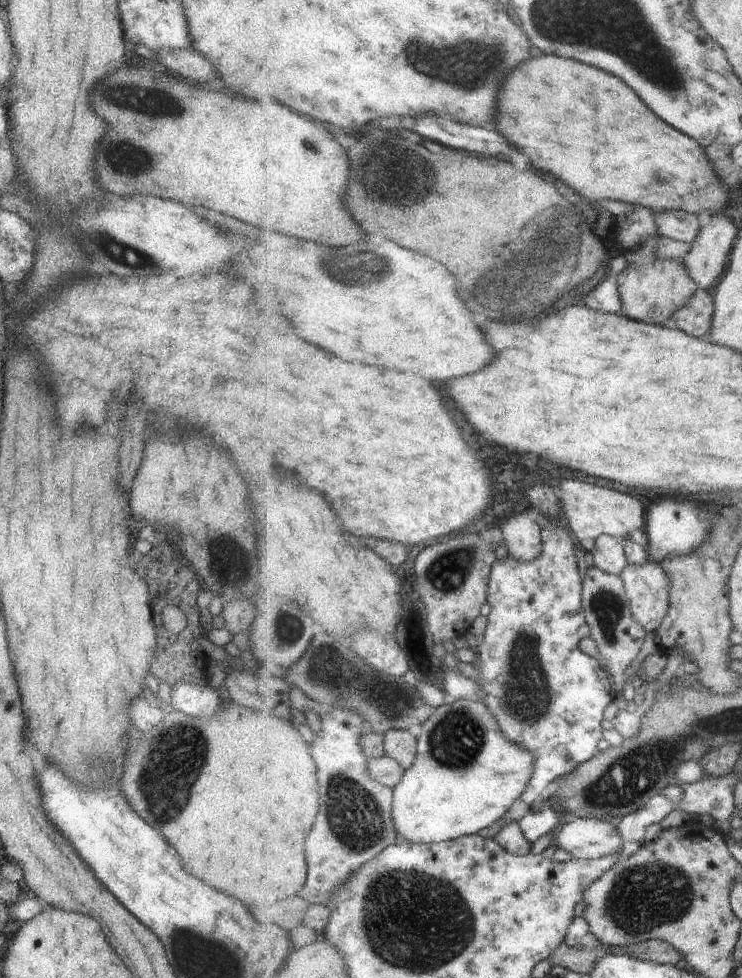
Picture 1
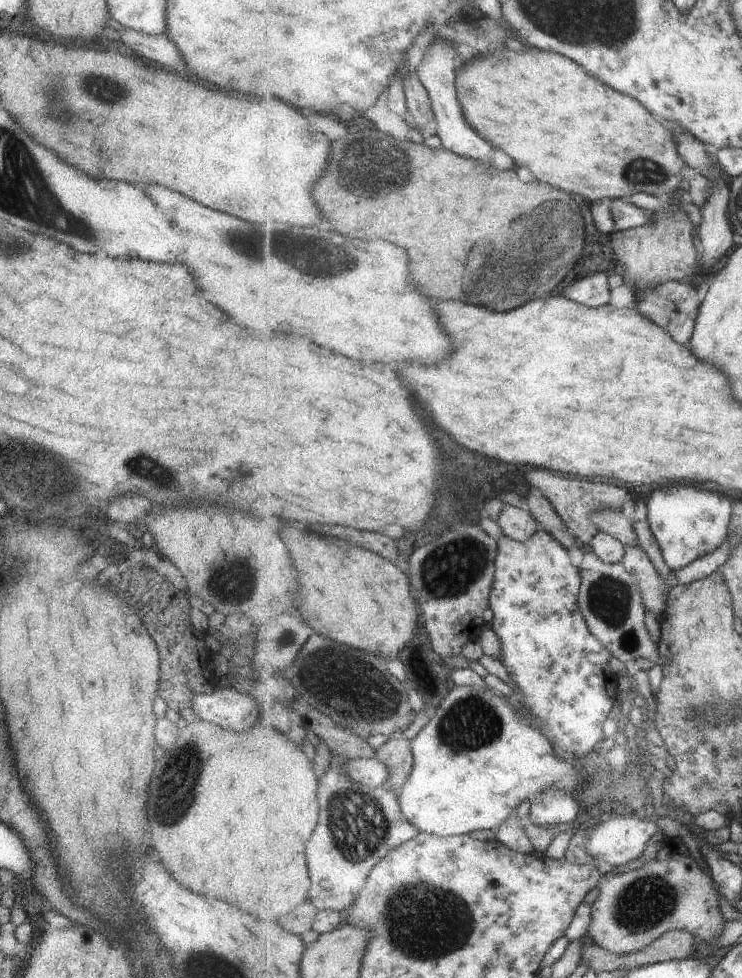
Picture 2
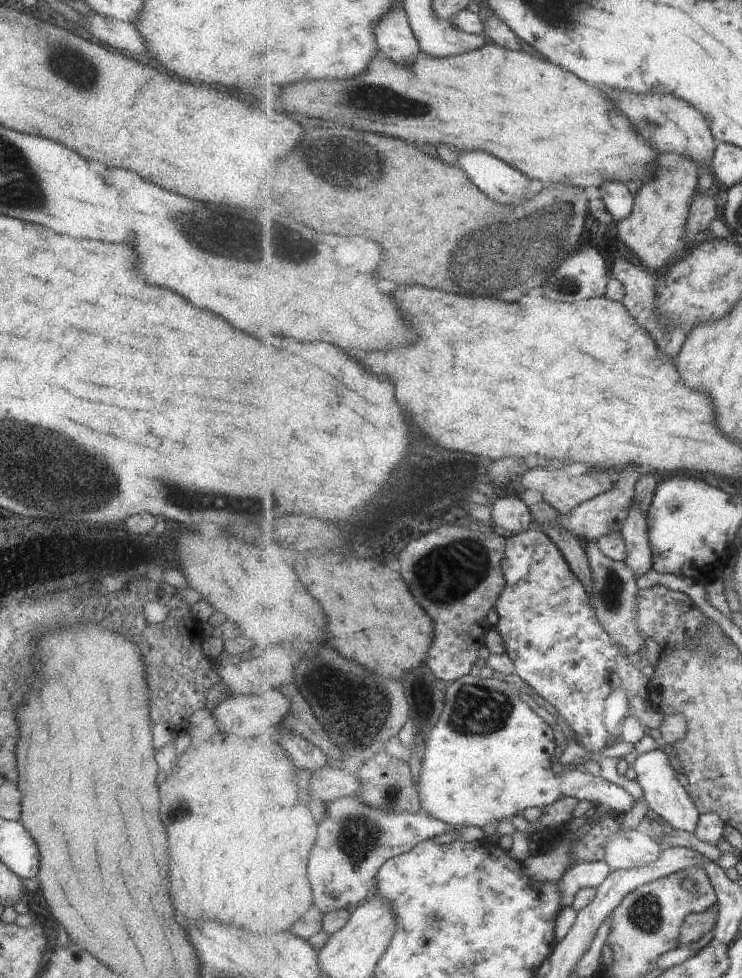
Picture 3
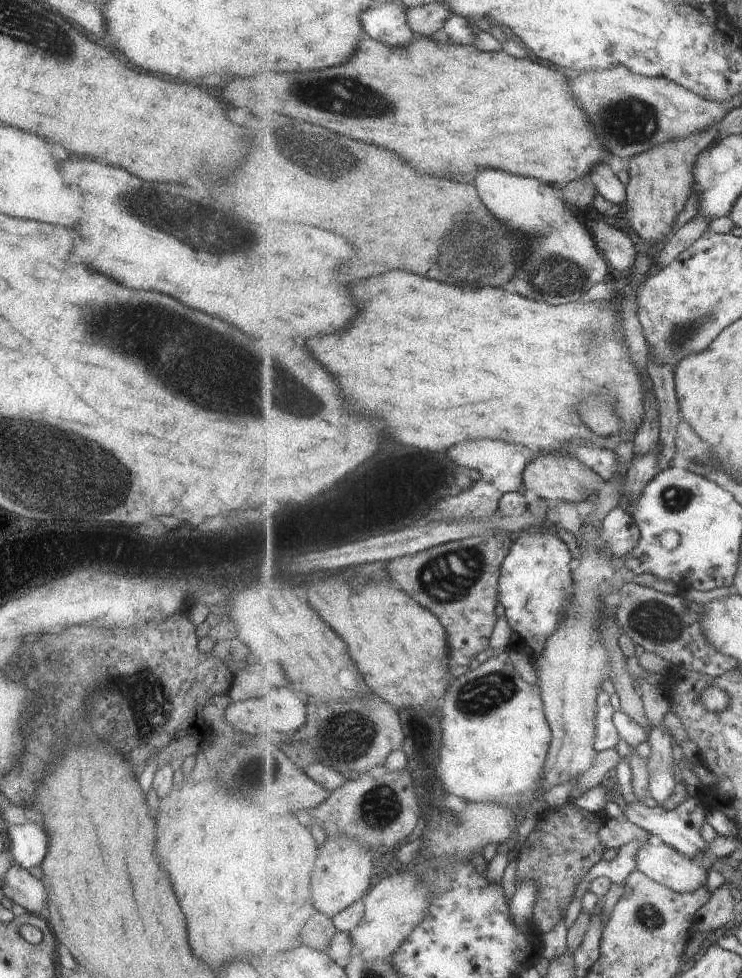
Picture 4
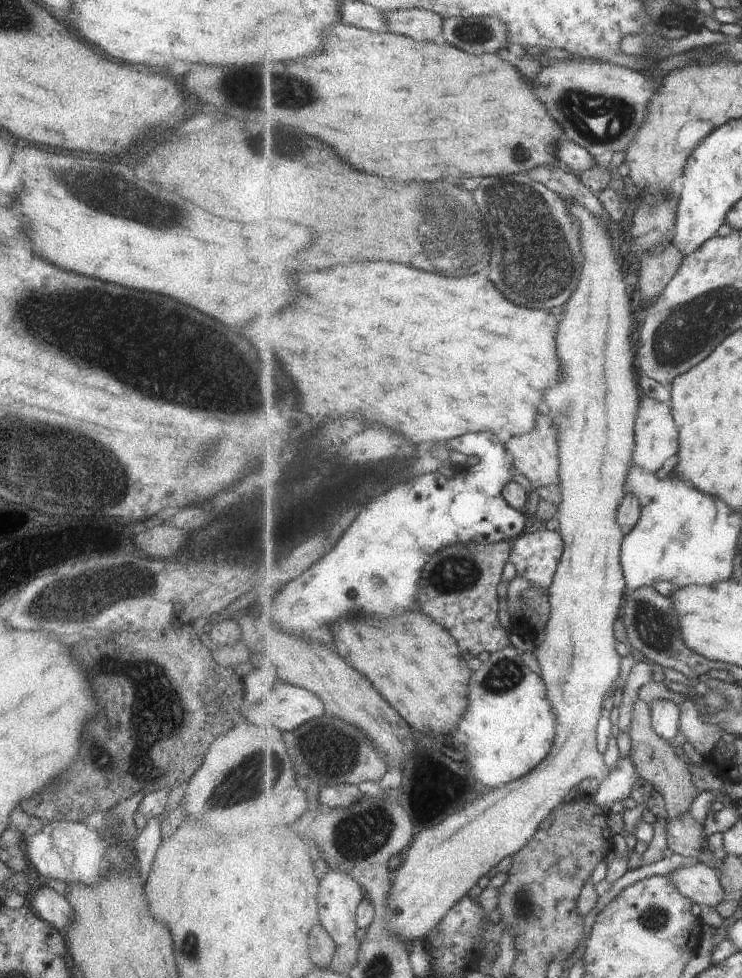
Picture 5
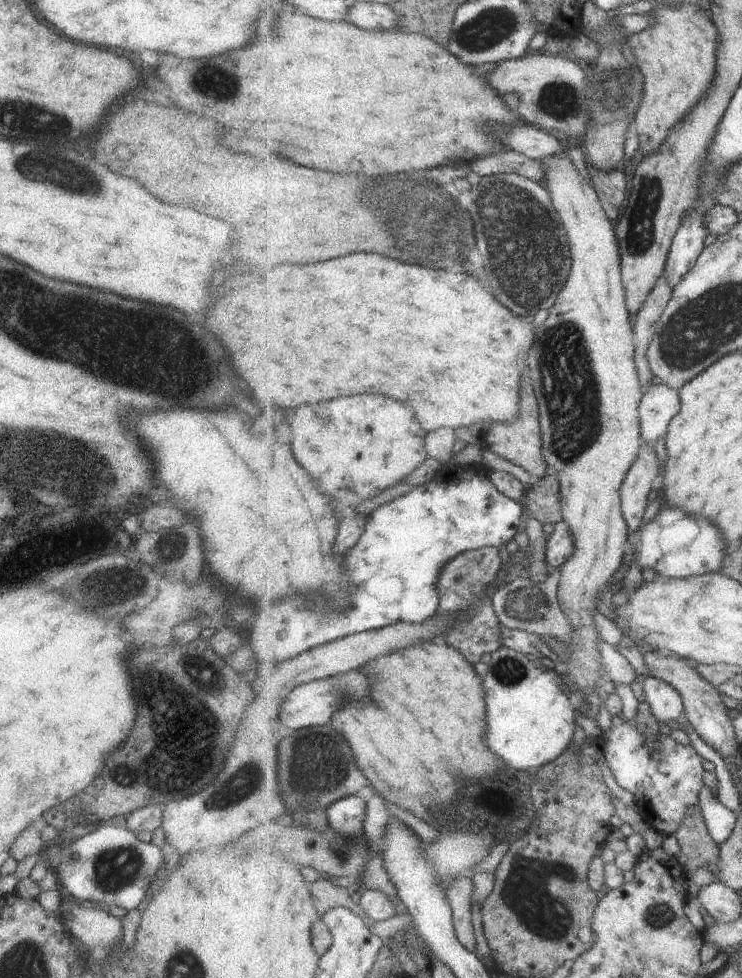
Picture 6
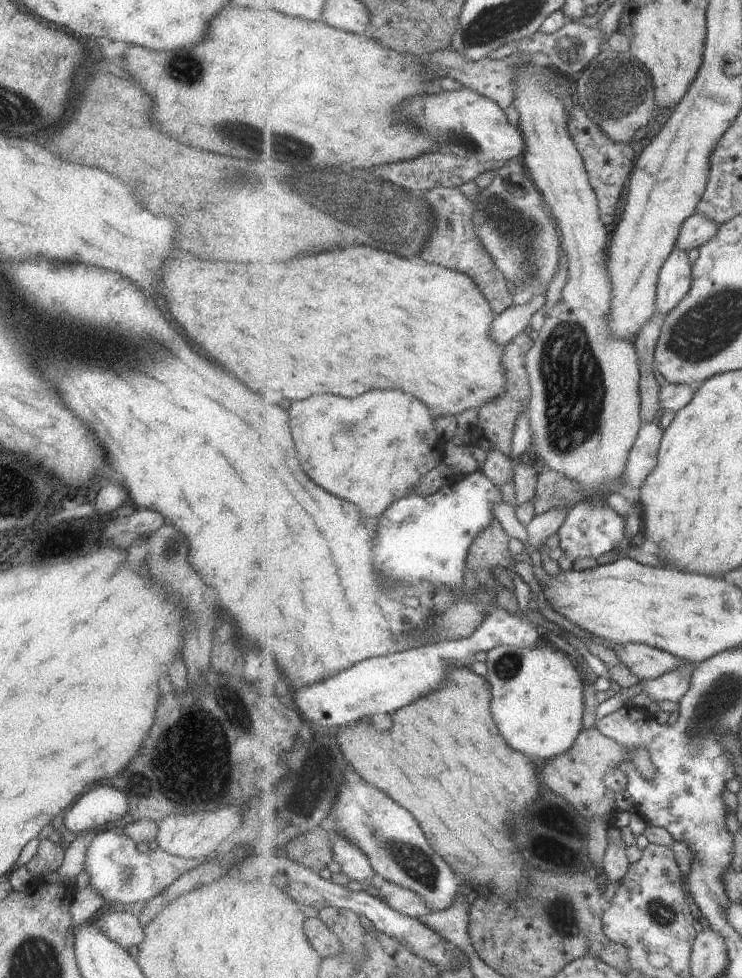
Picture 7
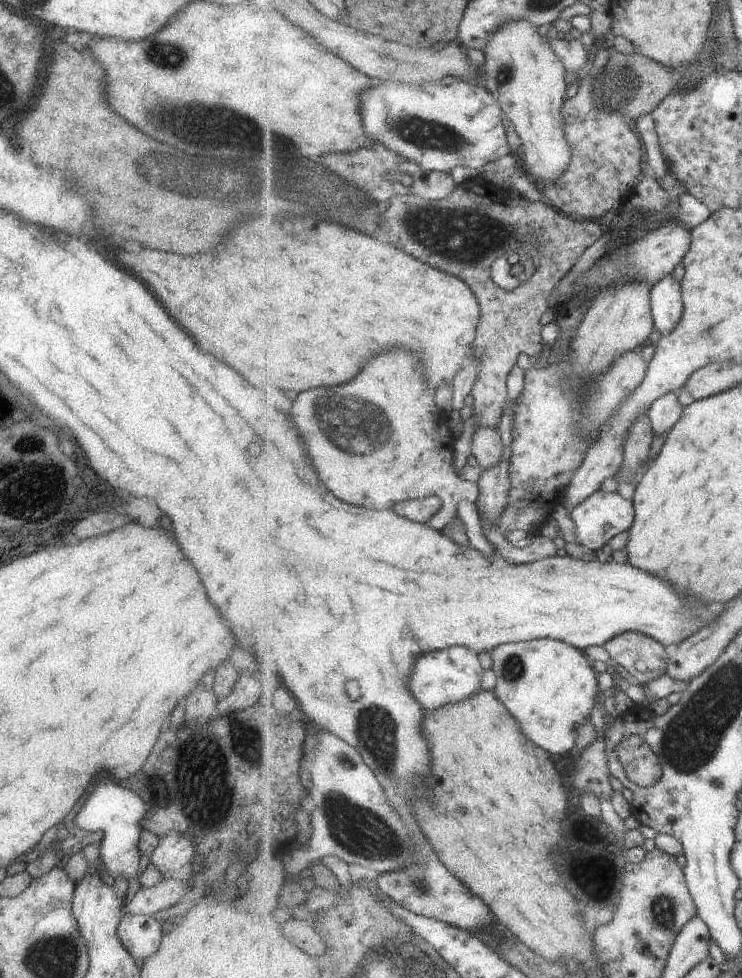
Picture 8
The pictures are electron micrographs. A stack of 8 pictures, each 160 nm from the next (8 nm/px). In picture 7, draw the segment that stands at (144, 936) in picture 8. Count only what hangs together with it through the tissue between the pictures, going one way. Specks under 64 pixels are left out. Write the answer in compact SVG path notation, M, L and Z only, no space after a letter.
M107 912L94 920L93 924L97 925L111 942L126 949L130 946L137 947L144 937L144 926L131 913Z

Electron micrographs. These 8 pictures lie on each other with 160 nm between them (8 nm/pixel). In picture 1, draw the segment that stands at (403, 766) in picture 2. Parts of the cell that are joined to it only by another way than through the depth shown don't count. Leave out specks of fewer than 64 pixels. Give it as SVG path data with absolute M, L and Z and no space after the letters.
M409 729L387 731L384 749L387 756L395 759L405 770L415 764L417 758L418 737L411 734Z

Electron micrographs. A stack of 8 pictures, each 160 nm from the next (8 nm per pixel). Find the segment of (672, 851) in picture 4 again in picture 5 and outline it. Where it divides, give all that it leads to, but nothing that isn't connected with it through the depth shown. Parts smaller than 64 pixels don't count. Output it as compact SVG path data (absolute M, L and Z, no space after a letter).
M703 862L680 868L668 877L681 894L693 899L697 905L706 904L717 910L717 907L726 899L719 872Z

